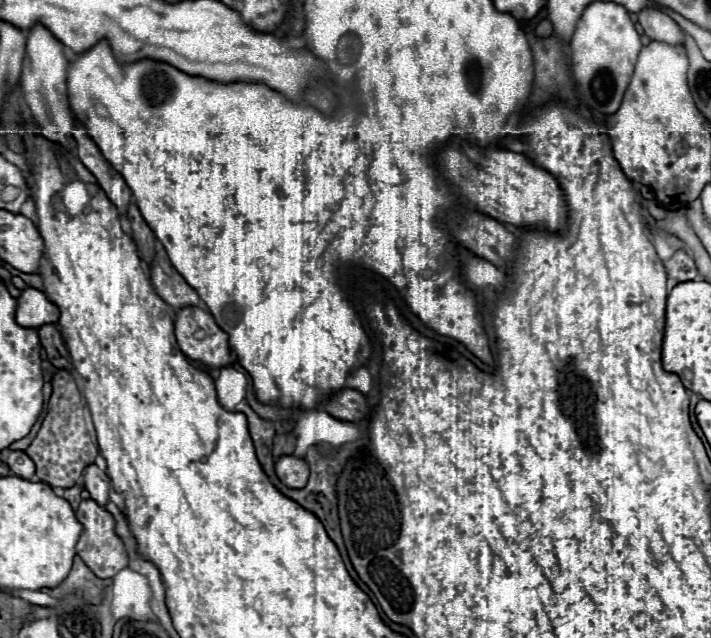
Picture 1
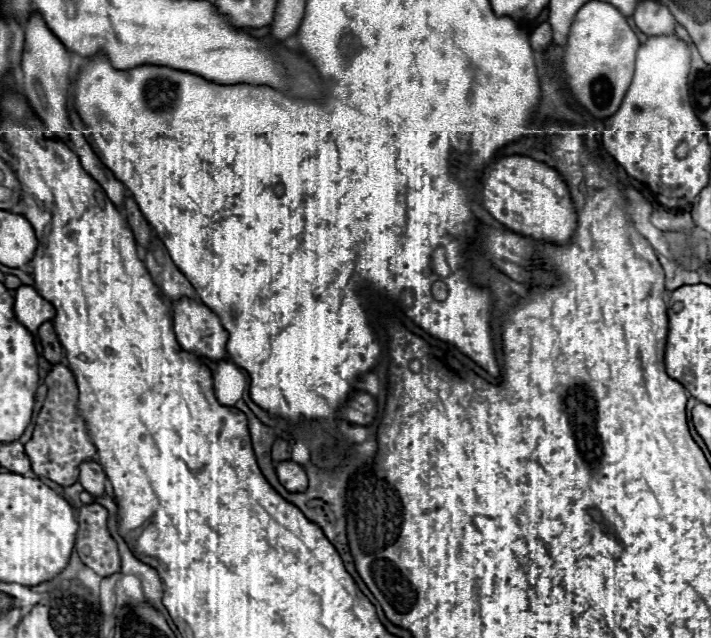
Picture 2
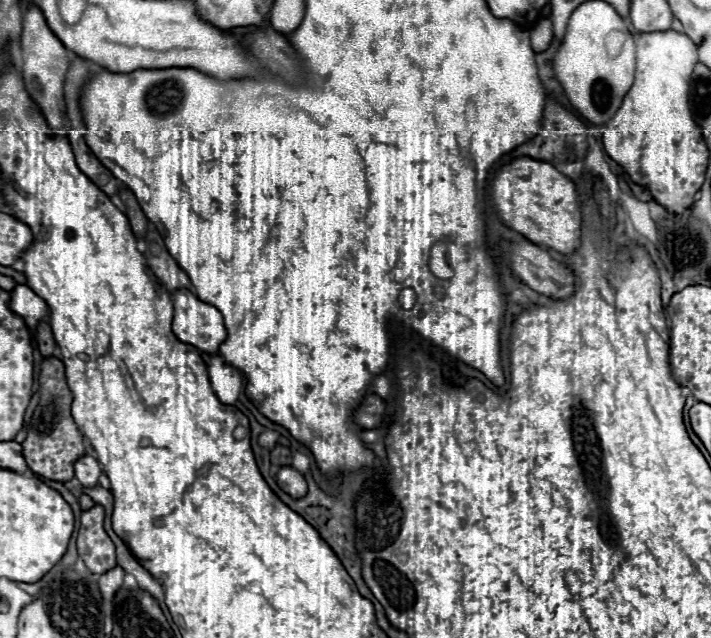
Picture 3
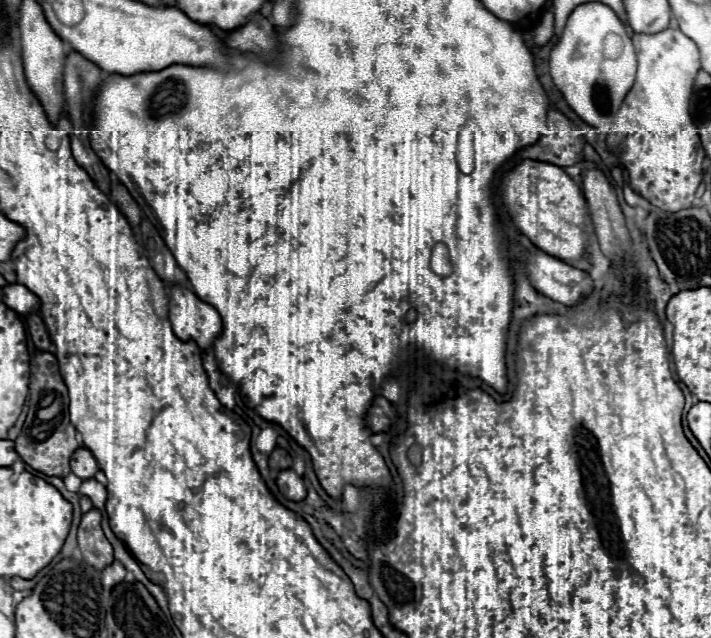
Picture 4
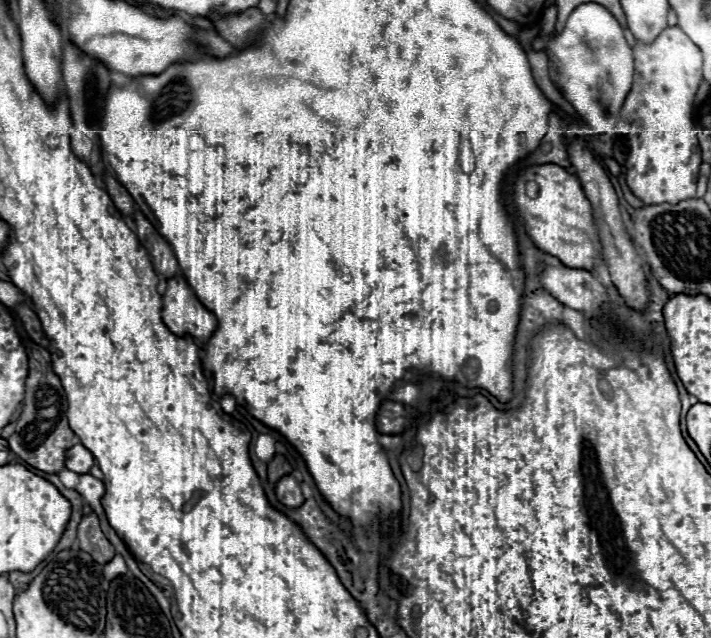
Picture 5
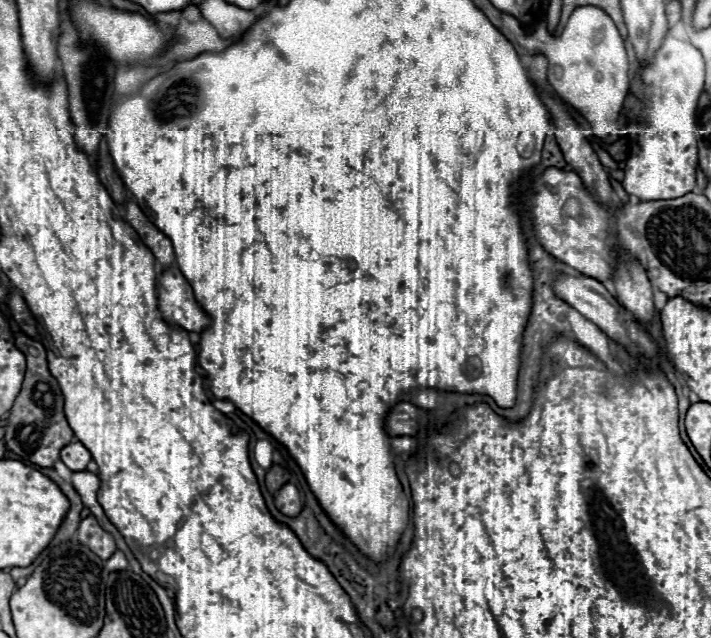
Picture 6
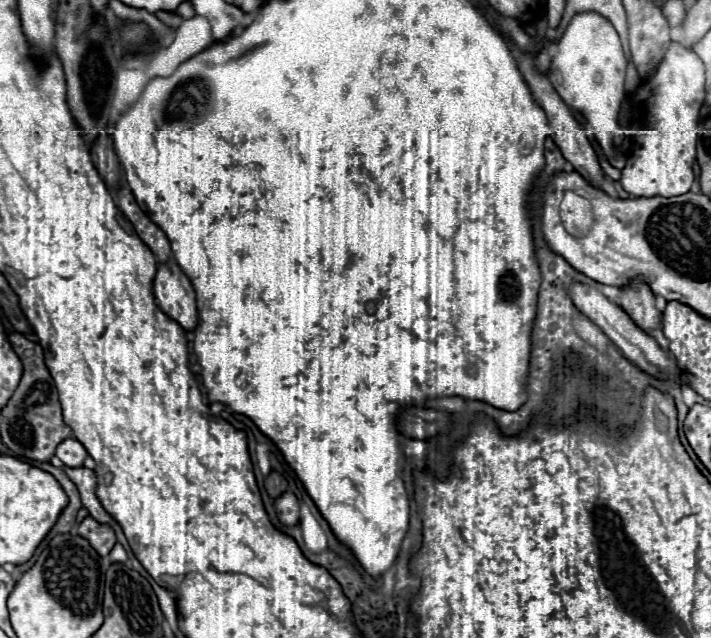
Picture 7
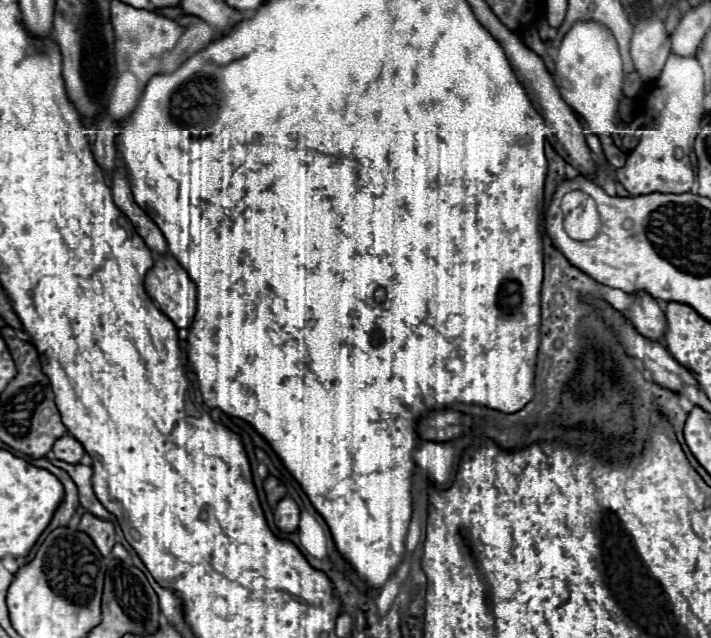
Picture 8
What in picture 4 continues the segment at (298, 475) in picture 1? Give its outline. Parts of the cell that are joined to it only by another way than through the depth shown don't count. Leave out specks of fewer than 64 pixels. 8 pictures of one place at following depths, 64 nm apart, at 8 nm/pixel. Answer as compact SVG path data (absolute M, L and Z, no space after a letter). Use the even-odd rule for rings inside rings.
M284 470L278 474L278 490L288 498L288 500L304 500L306 490L302 484L302 478L294 470Z

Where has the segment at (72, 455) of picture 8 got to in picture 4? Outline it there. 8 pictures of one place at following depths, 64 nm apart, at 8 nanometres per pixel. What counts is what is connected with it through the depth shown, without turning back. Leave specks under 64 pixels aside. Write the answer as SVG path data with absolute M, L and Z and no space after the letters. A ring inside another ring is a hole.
M78 448L78 452L74 452L74 456L70 460L70 468L72 468L72 472L76 476L86 480L86 478L94 478L94 472L98 470L98 464L96 464L96 460L94 460L90 450Z

